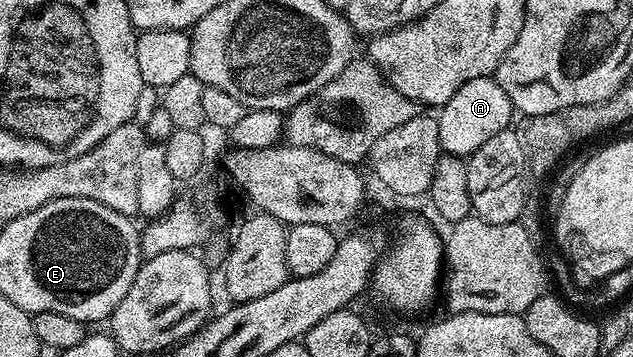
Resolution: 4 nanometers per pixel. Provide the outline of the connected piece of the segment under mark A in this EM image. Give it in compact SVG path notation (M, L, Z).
M493 77L471 79L471 83L463 83L463 87L459 87L459 91L455 91L451 99L447 99L447 103L440 106L436 114L439 143L444 152L468 159L472 153L479 151L479 147L483 147L483 143L487 143L487 139L510 128L514 117L515 110L511 99L507 99L507 91L499 87L497 80Z

